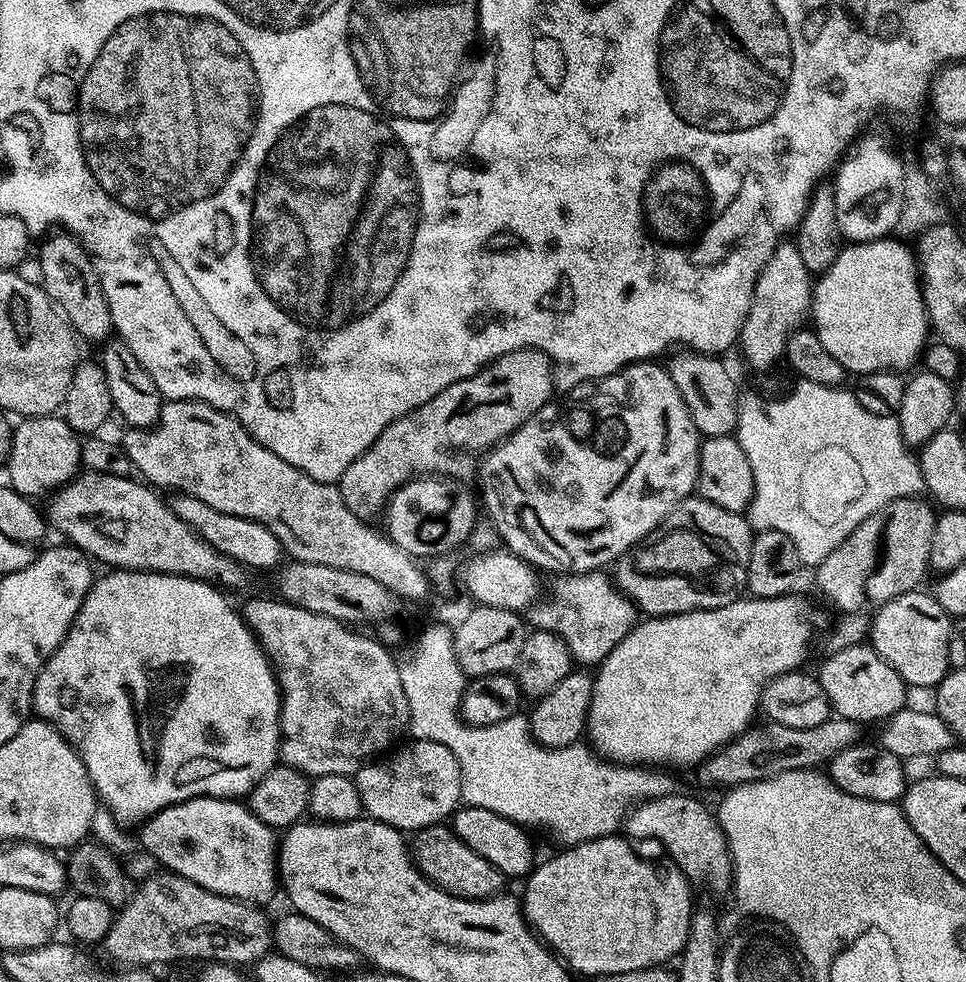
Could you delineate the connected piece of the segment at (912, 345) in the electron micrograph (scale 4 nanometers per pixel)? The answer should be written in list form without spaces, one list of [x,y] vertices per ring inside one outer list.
[[[896,239],[871,240],[865,244],[849,243],[847,246],[841,247],[838,258],[834,258],[832,265],[825,272],[819,273],[818,279],[815,281],[812,289],[810,324],[818,338],[822,340],[822,346],[826,346],[830,354],[842,364],[845,373],[863,374],[865,372],[882,372],[885,370],[905,370],[904,368],[910,367],[915,360],[917,363],[921,359],[926,347],[926,341],[929,339],[927,336],[930,336],[930,325],[928,322],[928,311],[924,305],[924,290],[920,278],[920,266],[915,251],[909,245],[907,248],[902,241]]]

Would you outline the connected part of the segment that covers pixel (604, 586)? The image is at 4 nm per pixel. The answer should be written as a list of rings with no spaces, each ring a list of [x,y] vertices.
[[[597,570],[557,575],[553,579],[556,581],[552,584],[552,593],[537,599],[526,612],[527,623],[533,629],[558,634],[558,638],[566,642],[573,661],[580,666],[599,666],[638,623],[636,605],[604,574]]]

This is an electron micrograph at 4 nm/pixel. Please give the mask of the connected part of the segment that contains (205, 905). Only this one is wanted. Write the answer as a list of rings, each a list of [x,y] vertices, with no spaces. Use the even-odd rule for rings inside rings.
[[[160,870],[141,879],[128,903],[115,913],[102,948],[116,960],[128,956],[127,963],[132,966],[164,964],[167,960],[252,966],[274,948],[273,921],[264,911],[232,896],[214,894],[177,872]]]

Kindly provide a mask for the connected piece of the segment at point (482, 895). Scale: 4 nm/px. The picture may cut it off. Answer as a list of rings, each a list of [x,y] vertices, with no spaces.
[[[443,823],[433,824],[431,828],[423,829],[418,839],[420,849],[417,852],[415,849],[414,856],[420,872],[442,891],[463,900],[487,900],[489,896],[497,895],[503,889],[500,887],[506,884],[506,877],[493,864],[486,862],[482,854],[474,854],[474,850],[470,850],[451,827]]]

